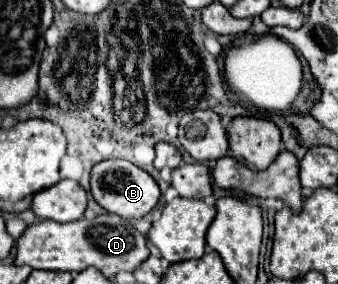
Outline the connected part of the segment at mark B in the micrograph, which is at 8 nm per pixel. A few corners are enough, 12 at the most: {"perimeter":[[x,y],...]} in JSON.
{"perimeter":[[128,160],[92,166],[90,192],[106,212],[146,216],[160,188]]}

